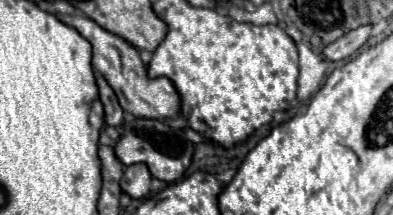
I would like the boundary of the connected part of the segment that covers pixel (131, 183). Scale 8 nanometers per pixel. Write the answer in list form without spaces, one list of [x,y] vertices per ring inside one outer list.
[[[134,164],[134,166],[126,166],[124,168],[124,176],[120,180],[120,188],[124,194],[128,194],[130,198],[144,198],[150,192],[150,172],[146,168],[146,164]]]

